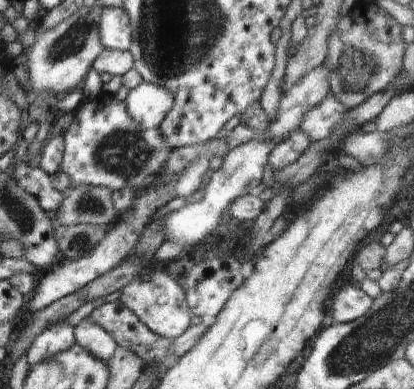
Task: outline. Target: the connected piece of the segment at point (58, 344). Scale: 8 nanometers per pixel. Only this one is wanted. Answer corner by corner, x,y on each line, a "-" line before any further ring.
62,321
53,323
45,331
39,333
33,341
33,345
27,349
27,362
30,367
41,363
41,361
51,359
53,355
57,356
75,345
74,328

